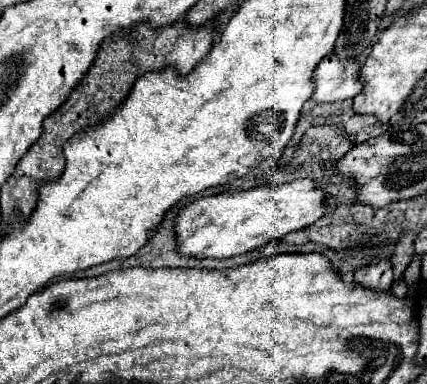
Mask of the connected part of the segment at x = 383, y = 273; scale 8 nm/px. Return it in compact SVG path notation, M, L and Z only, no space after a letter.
M373 261L371 265L365 265L355 271L355 281L361 285L373 287L375 291L387 291L393 283L393 265L391 261Z

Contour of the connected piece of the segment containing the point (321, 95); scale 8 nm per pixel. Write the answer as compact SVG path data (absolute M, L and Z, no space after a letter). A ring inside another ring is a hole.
M335 53L327 55L315 71L315 93L311 101L323 103L355 97L363 89L359 67L357 59L339 59Z

